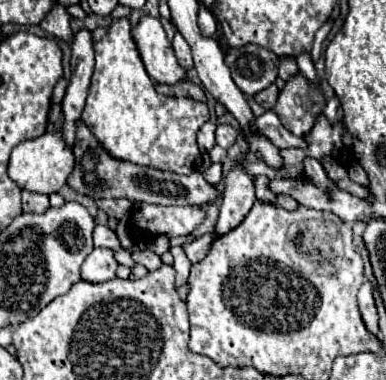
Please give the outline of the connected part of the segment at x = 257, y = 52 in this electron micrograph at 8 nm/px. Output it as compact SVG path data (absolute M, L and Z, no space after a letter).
M216 19L218 33L216 41L220 49L224 51L224 61L232 73L234 83L244 95L256 95L258 91L266 89L274 79L278 77L278 65L280 57L272 53L270 49L264 49L260 45L248 43L244 47L228 47L220 29L220 21Z

